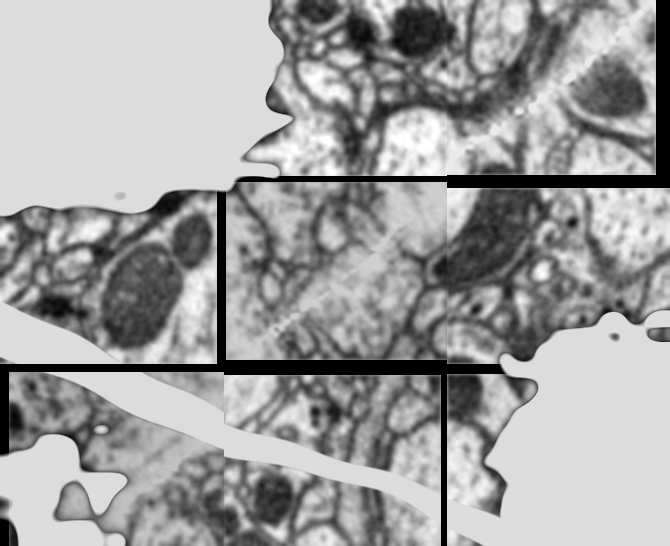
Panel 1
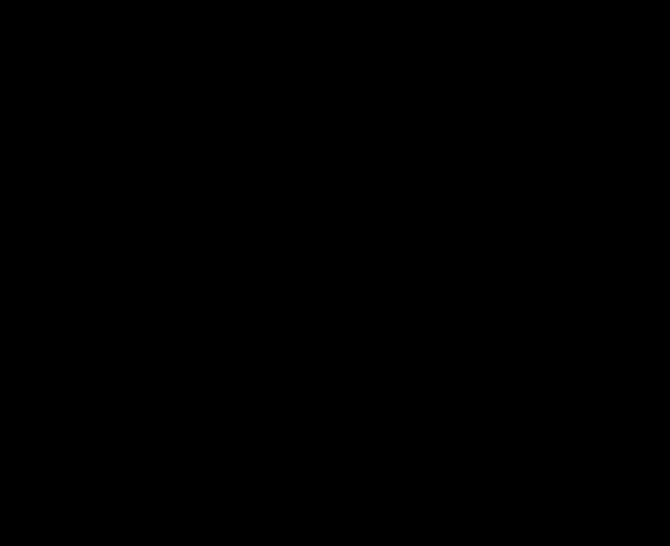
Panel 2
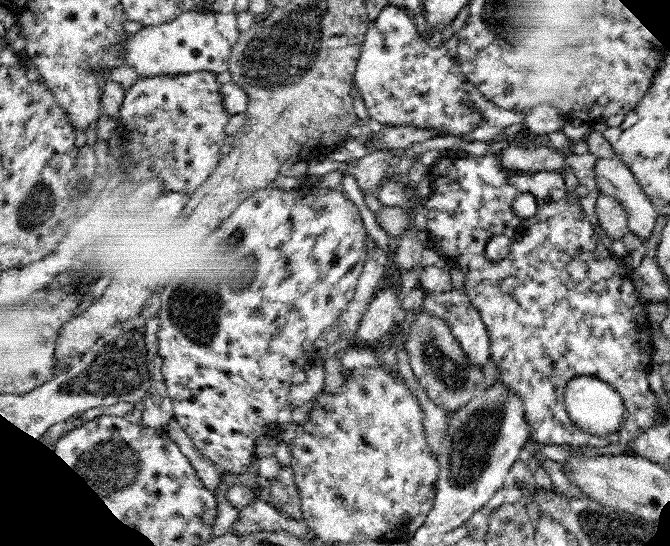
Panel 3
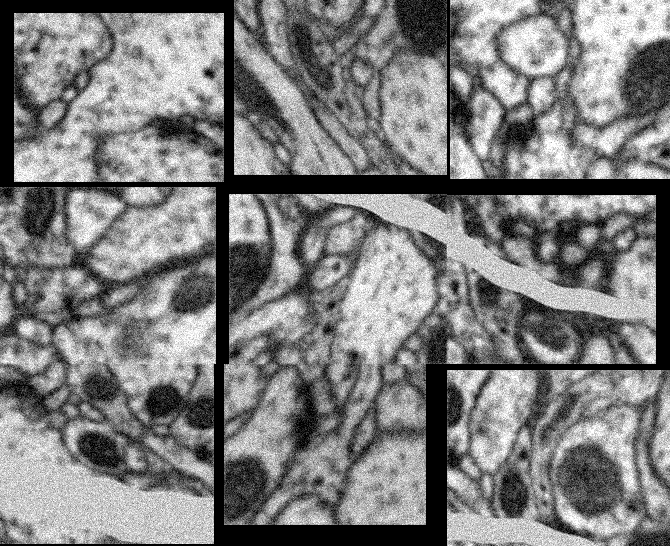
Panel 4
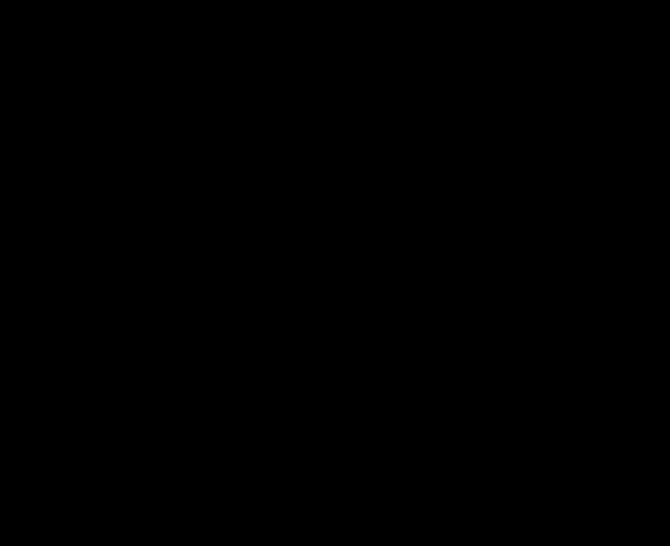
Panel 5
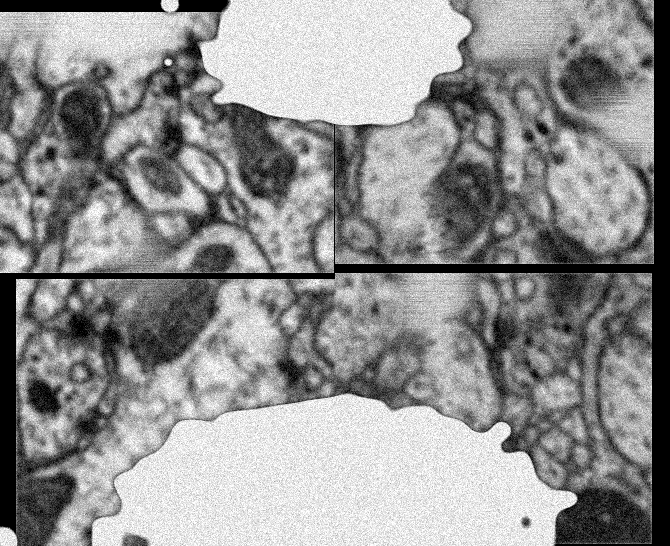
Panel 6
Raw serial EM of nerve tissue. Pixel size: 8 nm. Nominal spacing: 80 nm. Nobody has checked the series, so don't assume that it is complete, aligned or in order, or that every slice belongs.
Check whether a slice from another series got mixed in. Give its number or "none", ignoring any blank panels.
3

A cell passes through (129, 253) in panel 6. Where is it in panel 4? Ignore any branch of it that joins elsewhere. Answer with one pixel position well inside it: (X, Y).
(91, 210)

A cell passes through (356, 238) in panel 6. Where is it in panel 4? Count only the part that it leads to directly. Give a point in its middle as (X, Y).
(532, 45)

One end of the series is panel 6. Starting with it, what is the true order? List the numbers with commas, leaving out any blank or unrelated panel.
6, 1, 4

